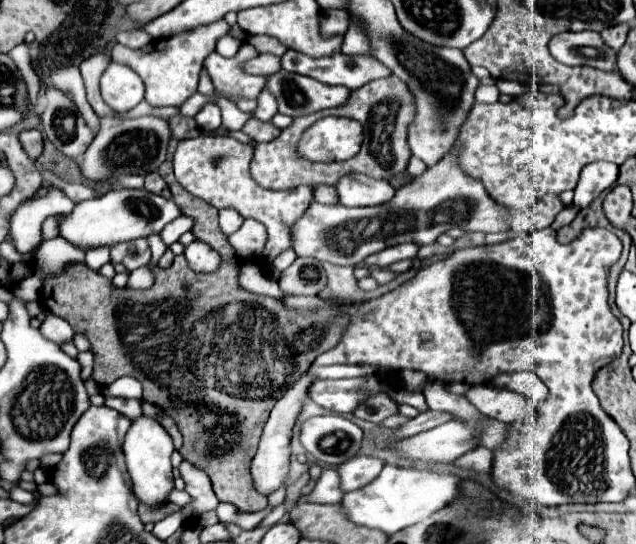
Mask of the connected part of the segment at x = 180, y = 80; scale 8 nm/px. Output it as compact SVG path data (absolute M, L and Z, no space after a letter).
M219 20L219 22L213 22L211 26L199 26L199 30L191 30L187 34L177 34L175 38L169 38L169 40L167 38L155 40L157 44L147 44L145 48L139 48L139 50L131 50L131 48L115 42L113 60L129 66L131 70L135 70L141 76L141 80L145 84L145 100L151 106L180 106L181 115L195 116L201 110L201 106L205 102L209 102L209 98L205 98L204 95L197 92L197 82L199 82L199 72L203 68L203 60L211 52L215 52L217 40L221 36L225 36L227 32L229 32L227 22Z

